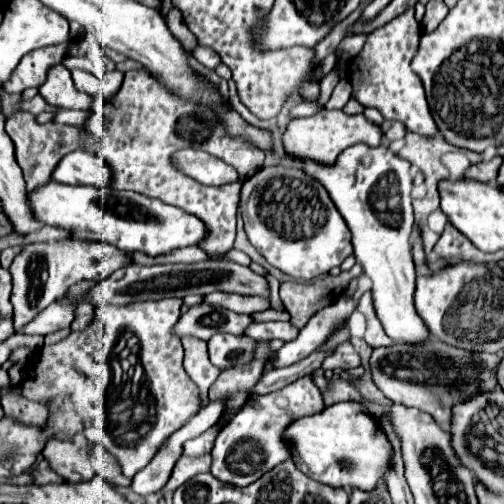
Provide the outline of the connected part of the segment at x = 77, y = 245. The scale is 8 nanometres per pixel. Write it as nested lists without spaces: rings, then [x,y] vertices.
[[[64,240],[64,242],[36,242],[24,246],[24,250],[14,258],[10,266],[12,274],[12,296],[14,306],[14,330],[18,332],[28,320],[34,320],[46,306],[56,302],[68,292],[68,288],[80,280],[108,278],[116,268],[126,264],[128,258],[118,248],[106,242],[82,242],[82,240]]]

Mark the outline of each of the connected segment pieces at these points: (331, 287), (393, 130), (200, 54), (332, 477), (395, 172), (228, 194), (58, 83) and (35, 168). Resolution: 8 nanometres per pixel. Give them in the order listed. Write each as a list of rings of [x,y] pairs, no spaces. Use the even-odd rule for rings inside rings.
[[[354,264],[352,270],[342,272],[338,276],[324,276],[314,282],[312,280],[310,282],[284,282],[280,286],[280,298],[286,310],[290,312],[290,318],[292,318],[290,322],[296,328],[302,328],[318,308],[332,304],[332,300],[344,294],[348,284],[360,274],[362,274],[360,264]]]
[[[390,122],[390,126],[388,126],[386,132],[384,132],[384,136],[386,136],[388,140],[404,138],[404,134],[406,134],[406,128],[404,128],[404,124],[400,124],[400,122]]]
[[[198,46],[198,48],[194,48],[192,54],[196,56],[196,60],[198,60],[200,64],[204,64],[204,66],[210,68],[210,70],[214,70],[214,68],[222,62],[220,56],[218,56],[212,48],[206,48],[206,46]]]
[[[338,402],[326,406],[322,412],[304,416],[288,426],[286,438],[290,438],[292,460],[296,466],[316,482],[332,488],[360,488],[372,490],[386,480],[392,468],[394,448],[384,430],[380,430],[374,416],[364,412],[360,402]]]
[[[356,144],[346,148],[336,164],[312,164],[308,160],[292,160],[292,156],[282,154],[282,162],[302,168],[312,174],[330,194],[338,212],[346,220],[352,232],[354,256],[362,264],[364,272],[372,278],[372,298],[376,314],[386,330],[386,334],[396,342],[418,344],[426,340],[428,328],[414,310],[414,262],[410,234],[414,226],[412,212],[412,178],[408,174],[410,164],[396,154],[388,152],[384,146],[368,148],[366,144]],[[408,182],[410,188],[406,188]]]
[[[128,70],[124,74],[120,90],[106,102],[104,130],[100,134],[90,134],[82,144],[84,152],[104,158],[112,168],[110,188],[140,192],[184,208],[184,212],[198,216],[208,226],[208,240],[200,242],[200,248],[212,256],[226,254],[236,237],[242,183],[234,182],[221,187],[196,184],[196,180],[178,172],[178,168],[170,162],[170,156],[184,148],[204,150],[224,160],[240,172],[240,180],[252,176],[264,164],[264,152],[254,146],[250,148],[242,140],[230,138],[210,108],[192,106],[186,100],[172,96],[146,70]]]
[[[52,66],[46,82],[40,86],[40,96],[54,108],[74,108],[74,110],[88,110],[90,96],[76,90],[70,72],[64,66]]]
[[[18,112],[6,120],[6,132],[16,146],[16,160],[24,172],[24,180],[28,184],[28,192],[32,194],[36,188],[50,182],[50,174],[56,164],[72,150],[80,146],[80,128],[66,126],[66,124],[38,124],[32,114]]]

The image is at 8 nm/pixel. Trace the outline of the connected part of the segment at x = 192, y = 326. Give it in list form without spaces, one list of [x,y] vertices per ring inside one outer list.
[[[196,304],[186,314],[180,316],[174,328],[174,336],[194,336],[200,340],[210,340],[218,332],[228,334],[244,334],[244,328],[250,324],[248,314],[238,314],[220,306]]]

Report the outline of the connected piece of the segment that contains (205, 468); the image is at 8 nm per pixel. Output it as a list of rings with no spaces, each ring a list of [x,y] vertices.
[[[182,456],[182,458],[178,458],[178,462],[172,470],[172,476],[166,482],[162,492],[174,492],[178,486],[182,486],[186,480],[190,480],[192,476],[196,476],[200,472],[210,472],[210,456],[200,456],[200,458]]]

